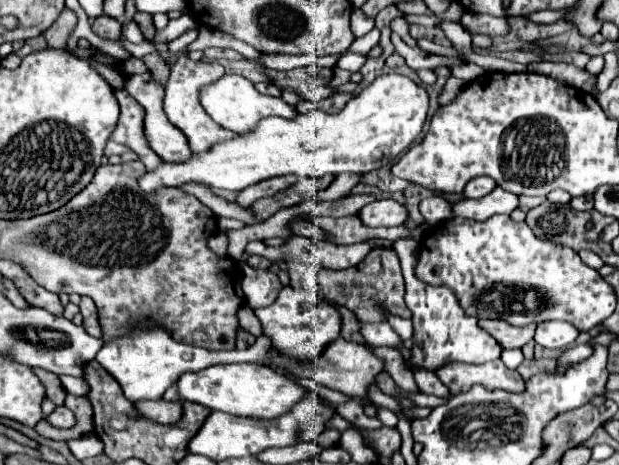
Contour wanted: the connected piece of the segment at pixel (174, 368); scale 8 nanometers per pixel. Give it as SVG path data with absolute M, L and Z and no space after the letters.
M133 328L131 334L125 334L123 338L113 338L111 342L105 342L103 348L99 350L97 354L97 362L121 384L123 388L123 394L125 398L129 398L131 402L137 402L137 400L157 400L163 396L163 392L177 382L177 378L183 374L183 372L199 372L207 366L213 366L213 364L229 364L229 362L253 362L253 364L263 364L263 366L269 366L273 368L275 372L278 372L309 391L316 392L319 396L325 400L331 401L332 404L341 404L341 402L347 402L349 396L329 389L316 383L309 378L296 378L288 373L285 369L279 367L279 364L275 364L271 358L269 358L269 348L271 348L271 342L269 338L261 336L257 338L257 342L247 348L247 350L231 350L231 352L209 352L209 350L201 350L197 346L191 346L191 344L181 344L181 342L175 342L167 330L161 328L151 328L151 330L143 330L143 328Z

